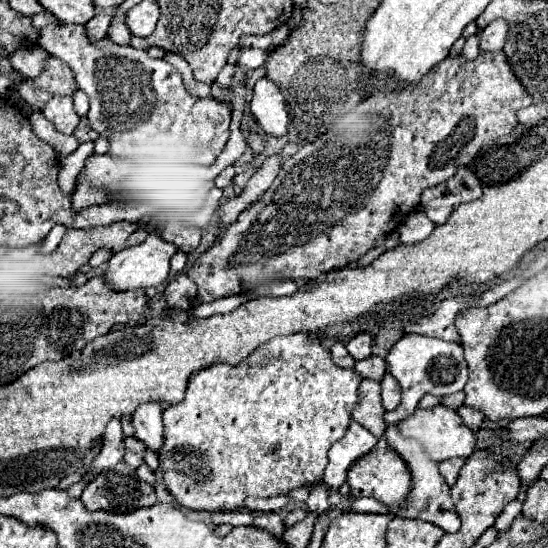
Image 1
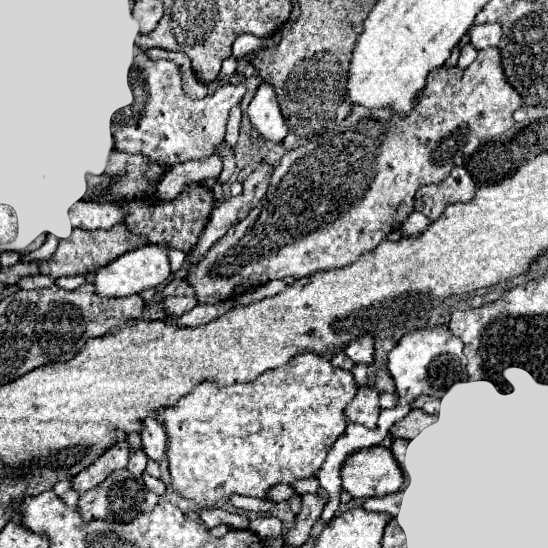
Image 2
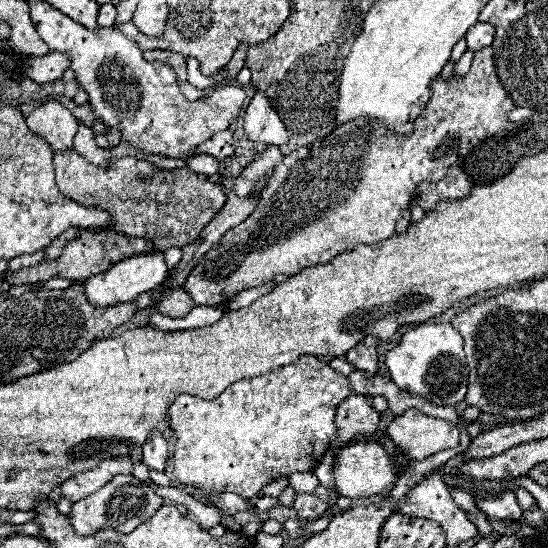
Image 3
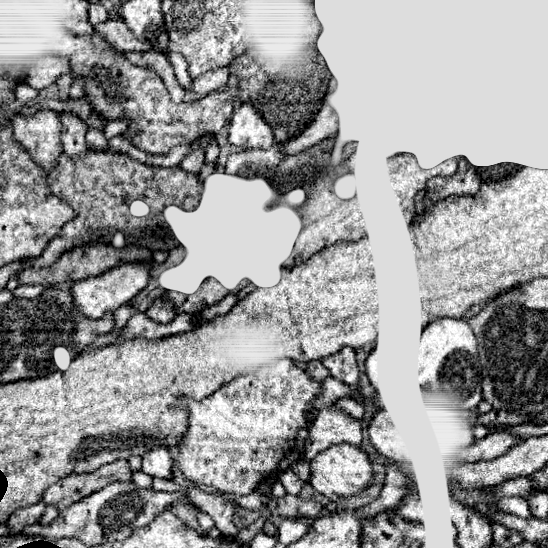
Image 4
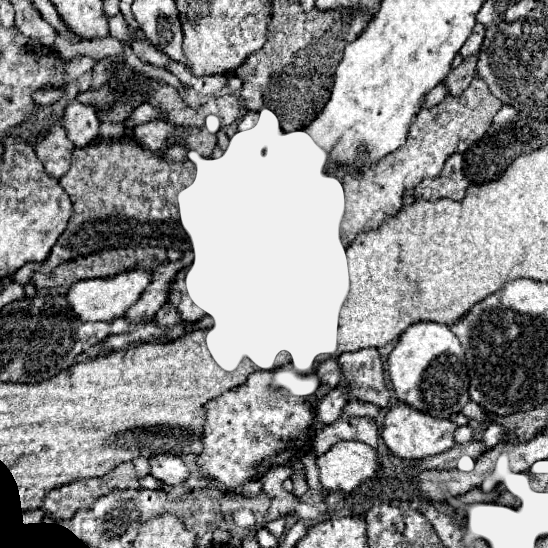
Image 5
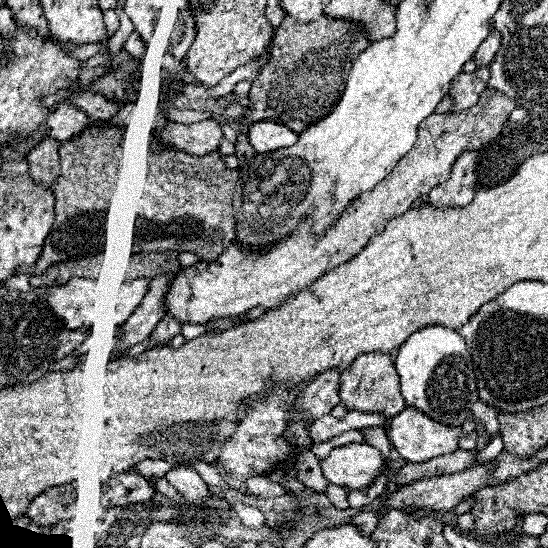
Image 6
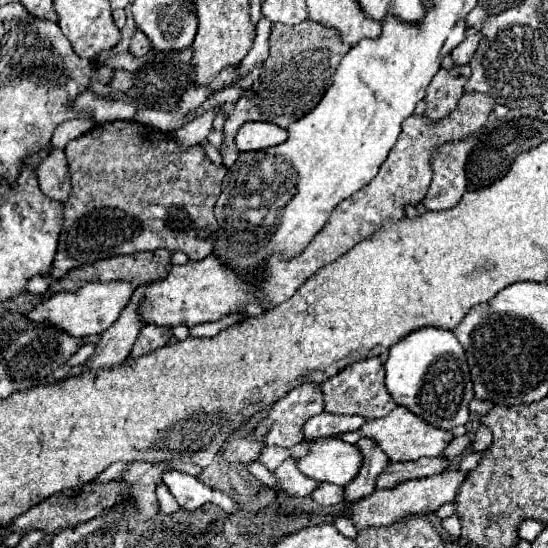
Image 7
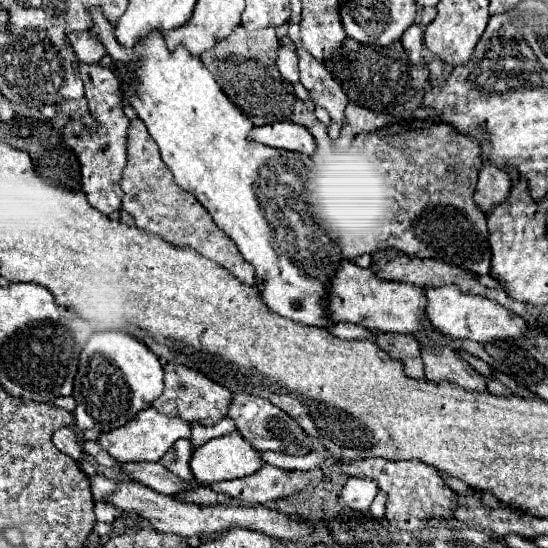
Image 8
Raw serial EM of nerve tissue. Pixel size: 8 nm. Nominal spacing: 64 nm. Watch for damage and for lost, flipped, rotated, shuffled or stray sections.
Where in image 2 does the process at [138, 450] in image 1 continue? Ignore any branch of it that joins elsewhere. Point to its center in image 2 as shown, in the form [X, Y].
[138, 461]

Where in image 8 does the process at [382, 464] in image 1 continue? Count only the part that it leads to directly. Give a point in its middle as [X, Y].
[225, 458]

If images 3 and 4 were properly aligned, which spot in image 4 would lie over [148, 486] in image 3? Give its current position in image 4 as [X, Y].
[145, 486]

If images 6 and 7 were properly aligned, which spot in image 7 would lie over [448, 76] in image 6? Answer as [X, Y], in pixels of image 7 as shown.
[431, 73]

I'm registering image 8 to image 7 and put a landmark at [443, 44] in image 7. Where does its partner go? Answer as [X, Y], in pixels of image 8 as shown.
[104, 44]

